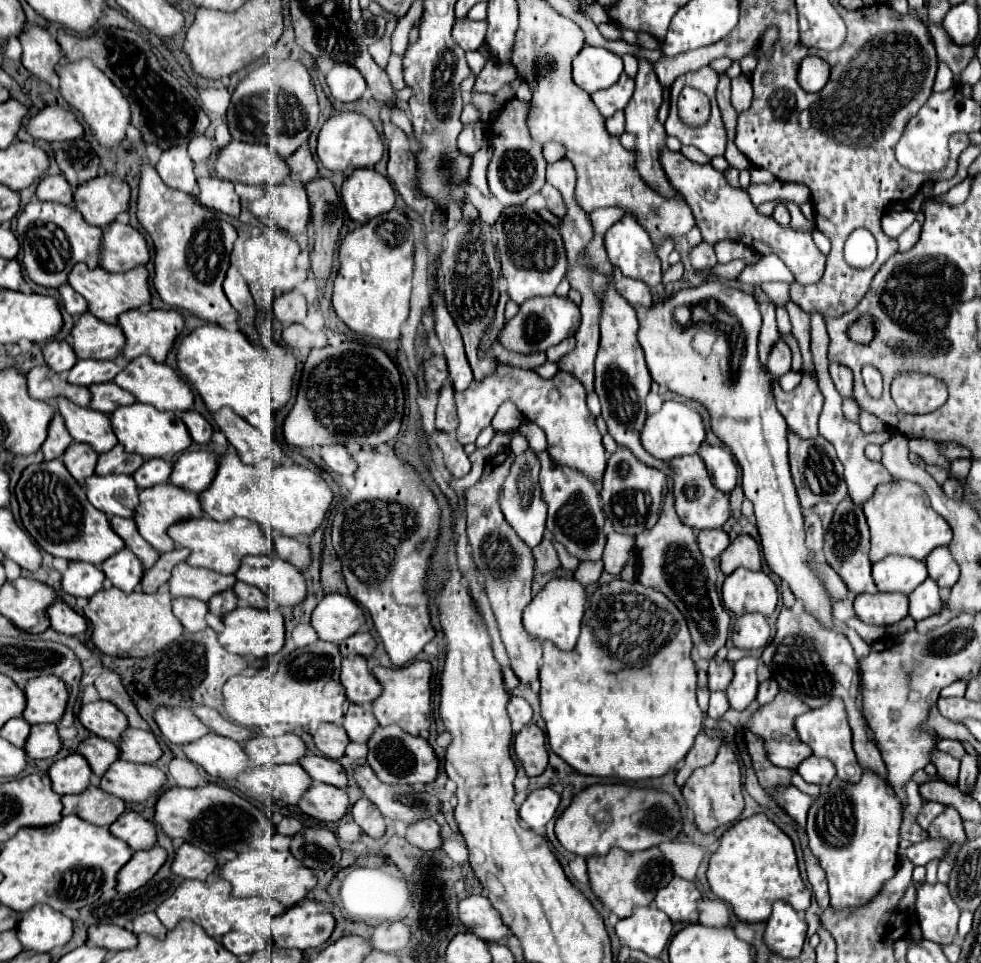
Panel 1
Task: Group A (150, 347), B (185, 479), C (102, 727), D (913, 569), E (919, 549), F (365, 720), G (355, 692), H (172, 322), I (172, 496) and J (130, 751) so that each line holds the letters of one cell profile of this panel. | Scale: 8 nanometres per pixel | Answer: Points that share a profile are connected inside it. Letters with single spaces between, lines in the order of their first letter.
A H
B
C
D
E
F
G
I
J

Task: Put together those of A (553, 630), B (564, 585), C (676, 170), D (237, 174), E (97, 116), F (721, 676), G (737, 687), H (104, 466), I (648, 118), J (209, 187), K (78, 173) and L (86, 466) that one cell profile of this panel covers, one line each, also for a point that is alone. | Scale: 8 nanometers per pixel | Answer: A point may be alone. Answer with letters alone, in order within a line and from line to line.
A B
C
D
E
F
G
H
I
J
K
L

